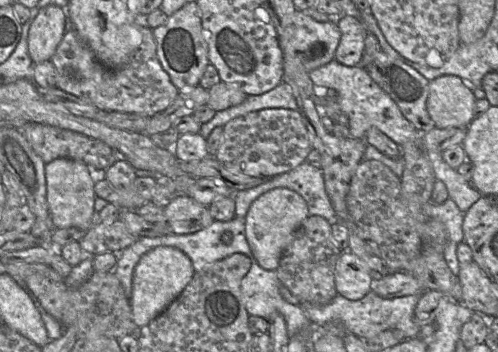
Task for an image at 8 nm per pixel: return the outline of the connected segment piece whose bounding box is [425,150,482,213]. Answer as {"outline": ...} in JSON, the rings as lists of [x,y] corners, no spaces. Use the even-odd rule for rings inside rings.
{"outline":[[[425,150],[430,160],[436,179],[441,180],[448,190],[449,198],[452,199],[459,210],[466,213],[477,202],[482,194],[477,189],[472,189],[468,182],[451,168],[443,159],[442,153]]]}

